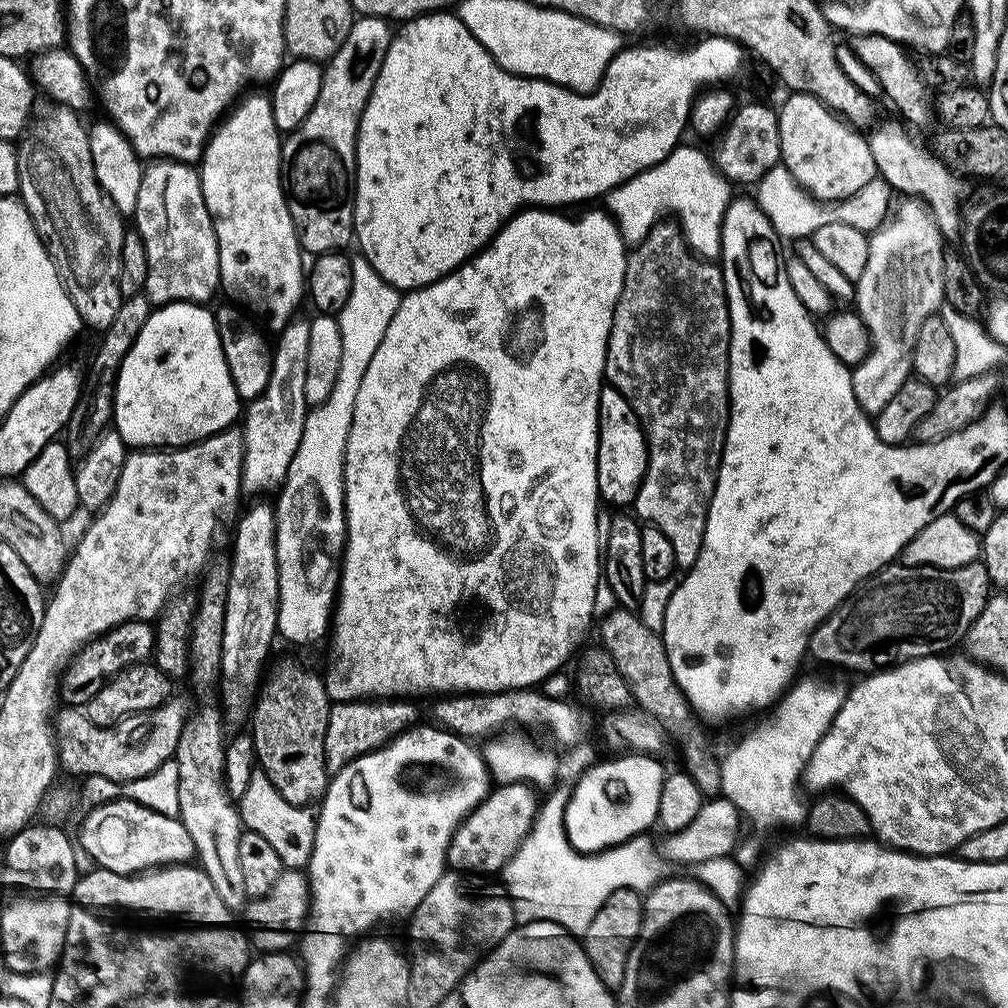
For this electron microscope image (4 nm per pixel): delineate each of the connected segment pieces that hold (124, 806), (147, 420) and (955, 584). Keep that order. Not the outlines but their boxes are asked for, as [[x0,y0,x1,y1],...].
[[76,798,196,876],[112,304,242,450],[807,562,990,674]]

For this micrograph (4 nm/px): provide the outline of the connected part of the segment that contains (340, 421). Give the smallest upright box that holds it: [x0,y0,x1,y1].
[274,254,401,644]

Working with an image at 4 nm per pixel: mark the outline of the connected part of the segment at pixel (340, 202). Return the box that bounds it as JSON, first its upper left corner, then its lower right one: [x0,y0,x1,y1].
[280,16,393,253]

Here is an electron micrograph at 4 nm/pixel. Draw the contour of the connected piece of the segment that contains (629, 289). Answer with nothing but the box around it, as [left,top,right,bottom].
[604,222,730,570]

